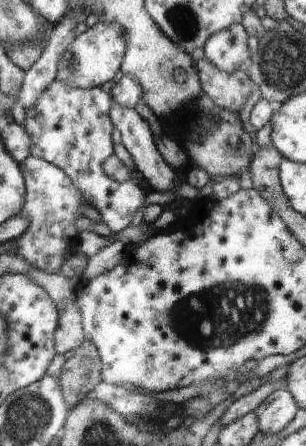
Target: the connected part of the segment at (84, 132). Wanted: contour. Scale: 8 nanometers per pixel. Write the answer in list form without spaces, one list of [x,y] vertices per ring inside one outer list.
[[[53,81],[34,102],[33,108],[26,108],[26,121],[23,125],[30,136],[30,154],[36,157],[43,157],[43,160],[63,170],[79,187],[85,202],[97,208],[102,216],[102,222],[107,224],[111,232],[119,234],[121,230],[131,226],[136,212],[145,208],[147,193],[136,181],[117,182],[115,179],[107,176],[102,169],[103,161],[113,154],[111,132],[113,132],[114,124],[111,122],[109,114],[111,105],[112,98],[107,87],[66,89],[59,81]]]

